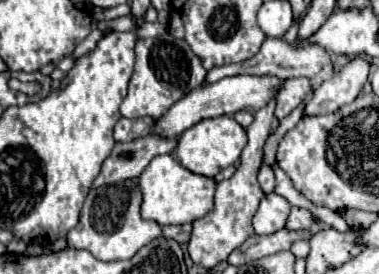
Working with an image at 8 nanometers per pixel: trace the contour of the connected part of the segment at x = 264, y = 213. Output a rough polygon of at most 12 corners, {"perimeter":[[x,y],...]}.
{"perimeter":[[276,192],[260,200],[256,234],[274,234],[286,226],[290,204]]}

